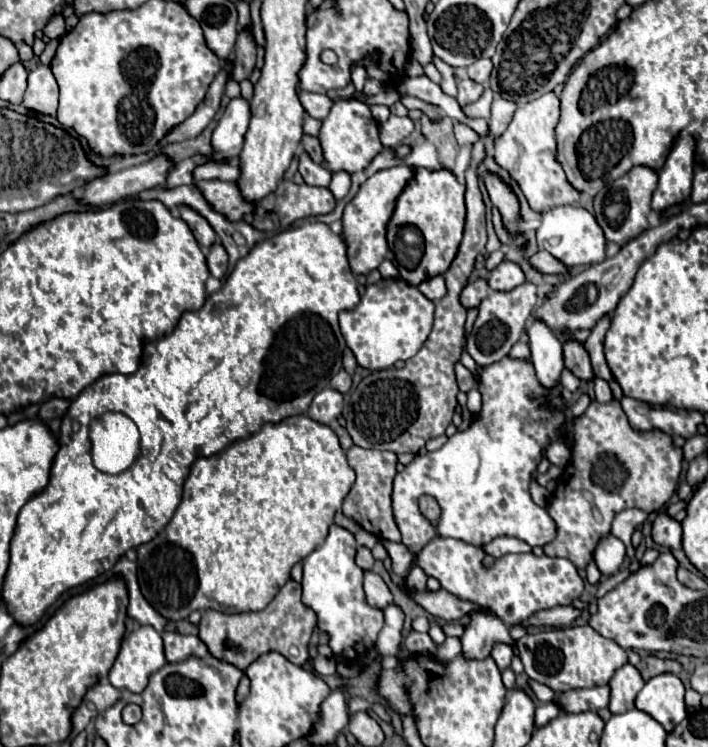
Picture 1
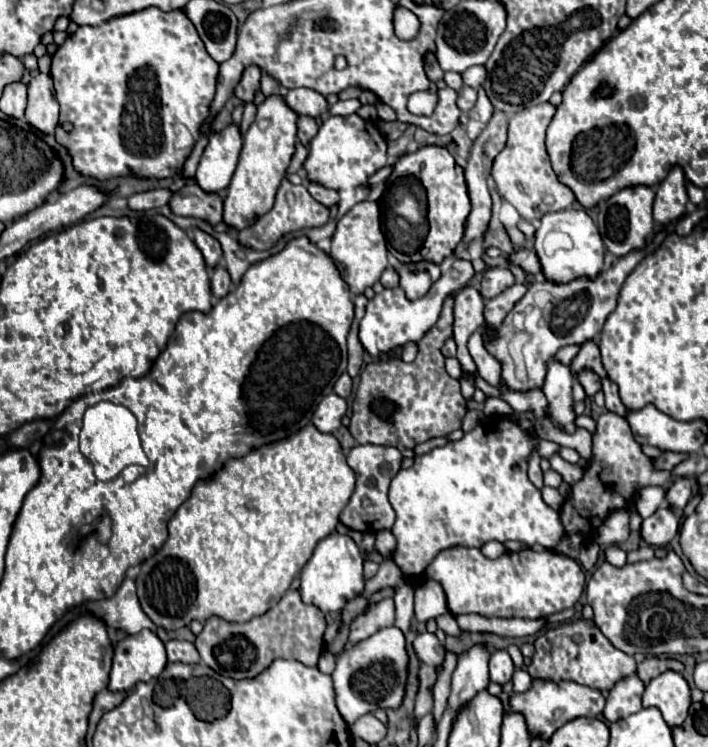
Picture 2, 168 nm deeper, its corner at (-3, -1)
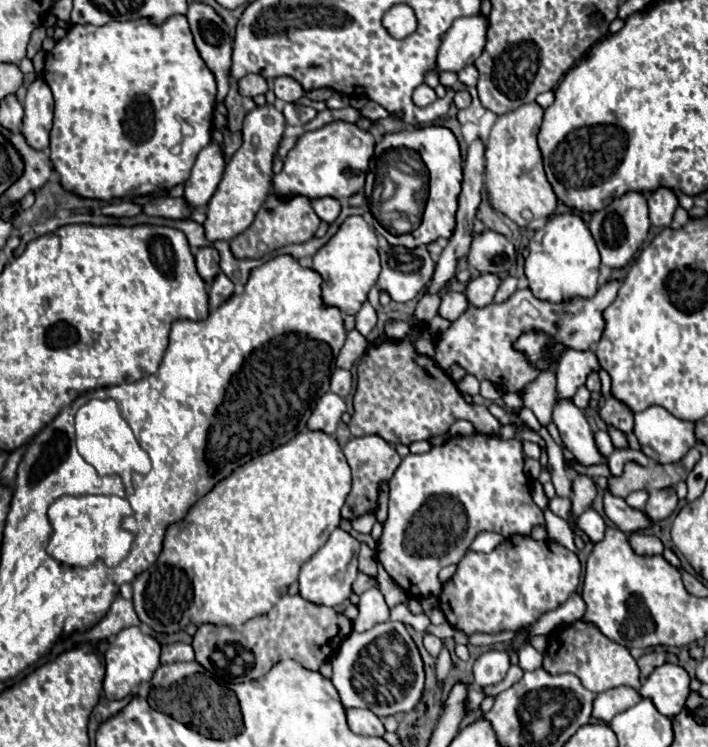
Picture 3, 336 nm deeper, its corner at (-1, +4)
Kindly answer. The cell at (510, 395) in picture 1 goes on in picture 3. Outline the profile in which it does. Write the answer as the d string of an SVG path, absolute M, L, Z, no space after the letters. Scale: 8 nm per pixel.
M474 433L470 437L450 437L440 447L422 455L408 455L402 459L390 479L388 517L384 521L382 537L376 545L378 561L386 573L412 597L438 597L442 583L438 571L446 565L458 563L468 551L470 543L480 531L496 531L504 537L516 533L530 535L534 525L544 523L544 513L532 501L530 479L524 473L524 455L518 439L504 441L496 435Z

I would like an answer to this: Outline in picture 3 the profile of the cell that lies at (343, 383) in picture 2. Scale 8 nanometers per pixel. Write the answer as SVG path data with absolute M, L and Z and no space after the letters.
M336 369L330 379L330 391L344 399L350 393L350 389L352 389L352 373L346 369Z

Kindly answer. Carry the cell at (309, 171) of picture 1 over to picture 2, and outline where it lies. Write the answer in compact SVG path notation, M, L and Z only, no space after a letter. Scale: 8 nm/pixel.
M306 180L304 186L306 186L306 190L308 190L320 204L324 204L324 206L328 206L328 208L338 202L338 192L332 190L332 188L326 188L326 186L322 186L322 184L314 182L314 180Z

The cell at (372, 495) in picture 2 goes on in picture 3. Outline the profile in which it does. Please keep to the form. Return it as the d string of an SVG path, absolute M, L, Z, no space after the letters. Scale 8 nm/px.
M366 435L366 437L354 437L344 445L344 455L352 467L352 491L346 497L346 503L342 507L342 517L352 521L364 513L372 513L378 507L378 487L382 481L388 481L396 467L400 465L400 455L394 451L390 443L386 443L378 435Z

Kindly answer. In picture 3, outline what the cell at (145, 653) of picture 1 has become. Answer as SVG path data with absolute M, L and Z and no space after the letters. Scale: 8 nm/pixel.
M128 627L120 631L114 639L110 639L108 649L104 653L106 677L104 677L104 695L106 699L124 699L134 693L134 689L152 679L156 667L160 665L160 643L150 635L144 635L138 627Z

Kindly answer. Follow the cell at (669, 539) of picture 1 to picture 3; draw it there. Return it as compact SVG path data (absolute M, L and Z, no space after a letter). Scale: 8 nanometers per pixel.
M610 493L604 495L604 511L606 511L606 517L624 533L634 533L650 527L650 521L642 511L628 507L624 499L614 497Z

